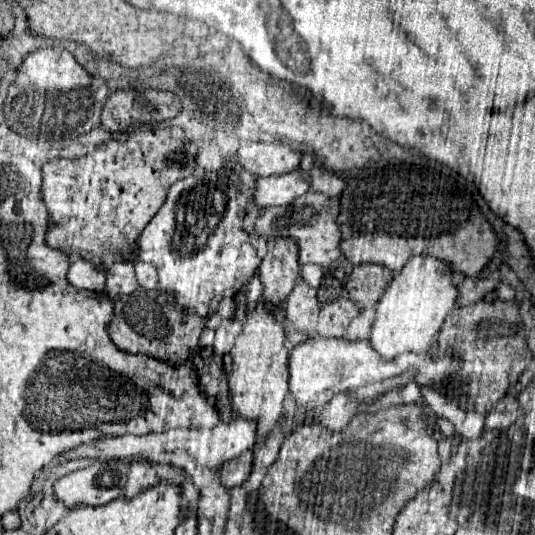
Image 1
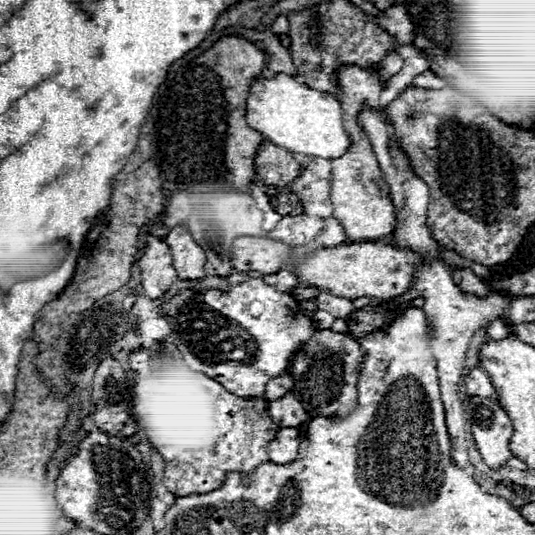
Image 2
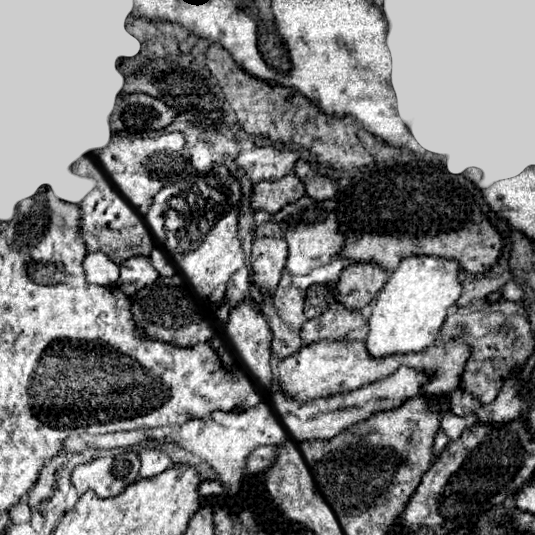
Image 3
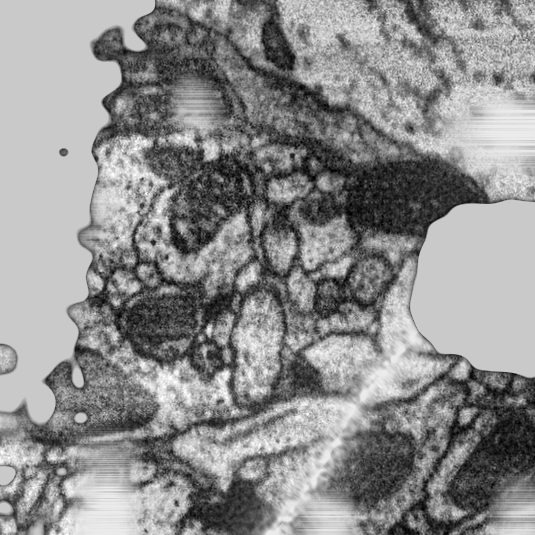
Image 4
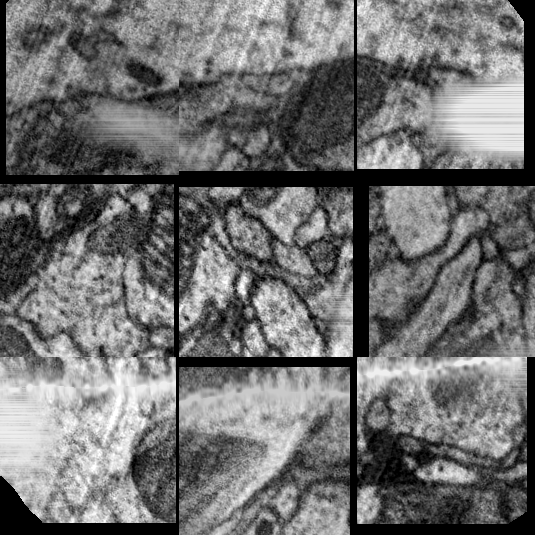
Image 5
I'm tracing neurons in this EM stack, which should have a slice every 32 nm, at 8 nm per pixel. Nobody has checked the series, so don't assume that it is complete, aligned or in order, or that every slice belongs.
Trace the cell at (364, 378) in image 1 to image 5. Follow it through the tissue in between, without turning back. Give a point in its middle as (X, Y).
(389, 290)

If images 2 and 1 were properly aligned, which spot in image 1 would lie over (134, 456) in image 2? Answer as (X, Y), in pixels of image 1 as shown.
(85, 125)

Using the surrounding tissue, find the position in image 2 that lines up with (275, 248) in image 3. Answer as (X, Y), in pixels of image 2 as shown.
(237, 246)

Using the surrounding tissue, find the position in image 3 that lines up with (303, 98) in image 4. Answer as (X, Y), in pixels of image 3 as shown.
(298, 99)

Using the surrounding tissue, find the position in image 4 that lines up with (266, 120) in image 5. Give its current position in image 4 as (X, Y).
(352, 166)

